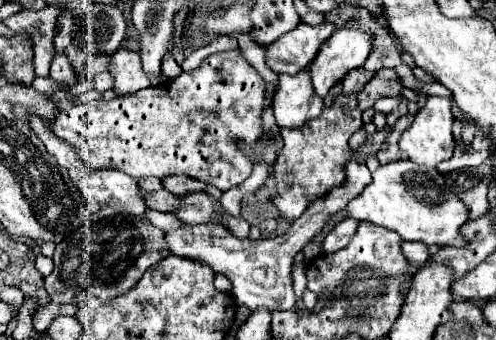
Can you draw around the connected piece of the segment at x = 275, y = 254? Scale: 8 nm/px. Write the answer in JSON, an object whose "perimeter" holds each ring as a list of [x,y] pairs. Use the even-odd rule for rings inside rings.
{"perimeter":[[[390,125],[376,129],[372,135],[366,137],[364,145],[356,151],[352,151],[350,161],[346,163],[346,183],[342,187],[332,189],[324,197],[310,203],[310,207],[292,223],[292,227],[282,237],[270,237],[270,239],[238,239],[230,235],[230,231],[216,223],[200,223],[200,225],[180,225],[174,231],[164,231],[164,239],[168,243],[168,249],[172,255],[198,261],[202,265],[208,265],[214,273],[226,275],[234,285],[234,299],[238,303],[248,305],[252,311],[256,307],[268,307],[274,309],[292,309],[296,303],[296,295],[292,289],[292,263],[294,255],[324,227],[324,223],[346,207],[350,199],[354,199],[368,183],[370,183],[370,171],[366,167],[366,161],[374,157],[380,147],[386,141]]]}

